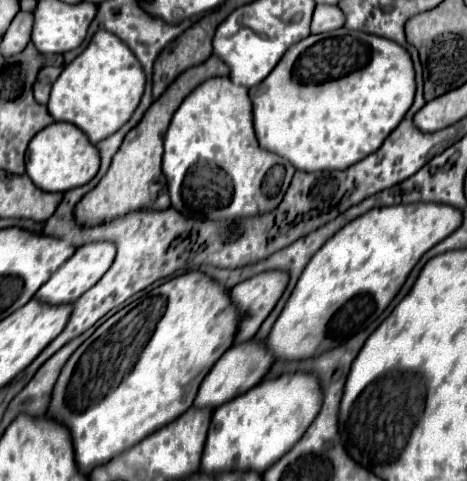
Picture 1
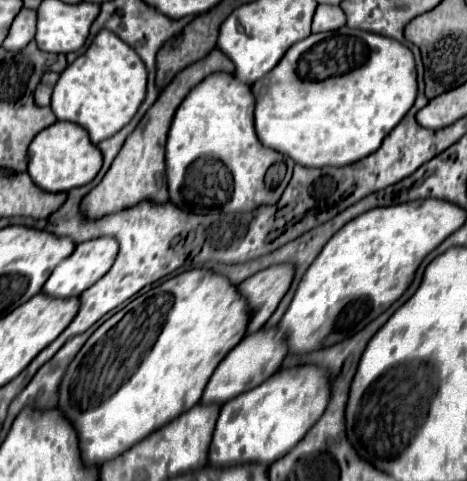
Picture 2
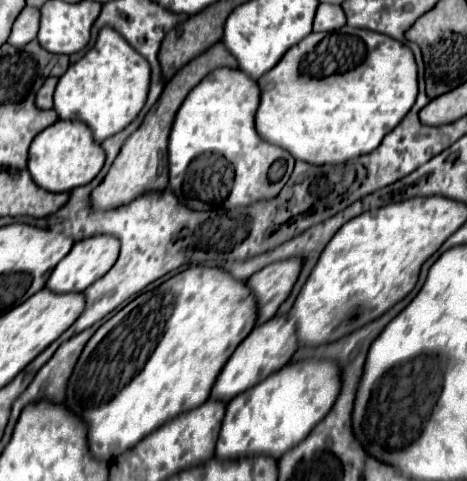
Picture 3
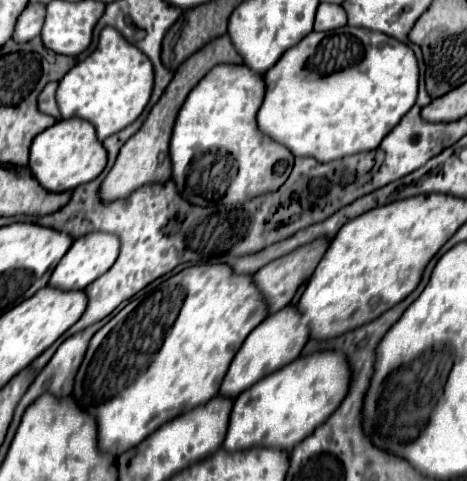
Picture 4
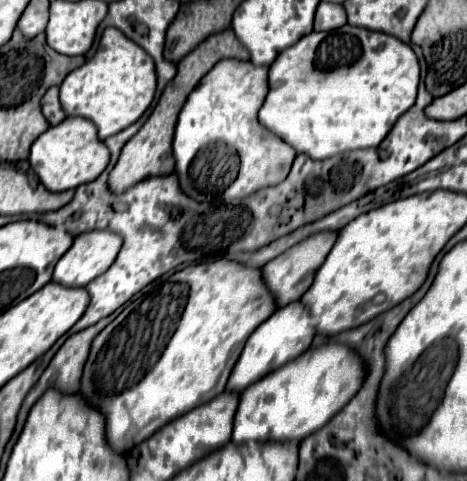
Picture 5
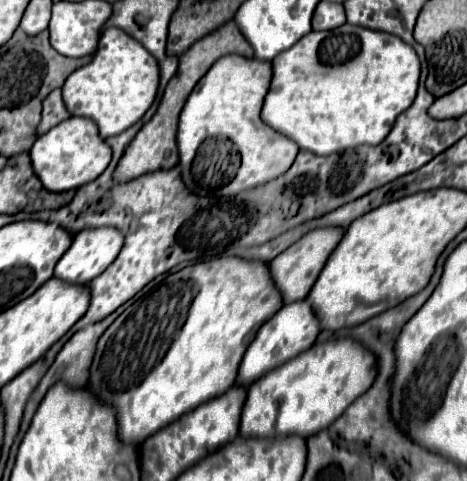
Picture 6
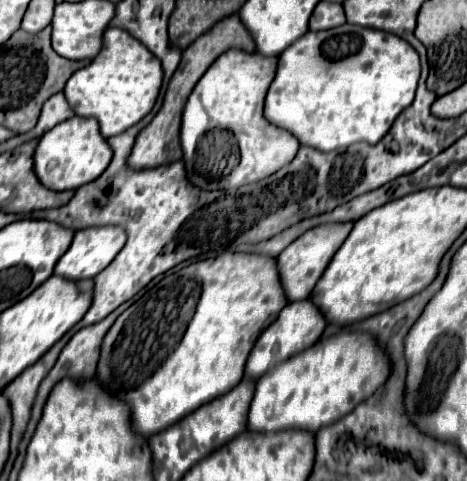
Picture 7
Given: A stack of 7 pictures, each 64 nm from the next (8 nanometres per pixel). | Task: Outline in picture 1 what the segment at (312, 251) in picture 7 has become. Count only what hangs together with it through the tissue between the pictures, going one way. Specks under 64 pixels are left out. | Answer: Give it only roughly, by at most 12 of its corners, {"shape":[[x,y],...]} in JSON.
{"shape":[[262,272],[230,290],[236,344],[254,338],[290,276]]}

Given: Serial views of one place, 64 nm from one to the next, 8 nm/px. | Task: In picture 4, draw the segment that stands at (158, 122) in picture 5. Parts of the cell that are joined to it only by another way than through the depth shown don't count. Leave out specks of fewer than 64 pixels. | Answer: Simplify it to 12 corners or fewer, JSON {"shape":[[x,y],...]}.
{"shape":[[218,36],[176,70],[100,188],[126,198],[166,182],[170,136],[190,90],[216,64],[240,64]]}

